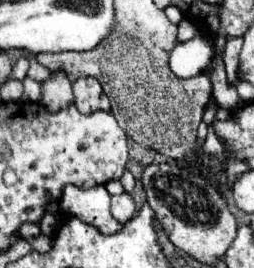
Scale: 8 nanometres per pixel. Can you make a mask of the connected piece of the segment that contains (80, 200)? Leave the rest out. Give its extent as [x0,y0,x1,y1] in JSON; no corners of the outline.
[59,185,121,235]

